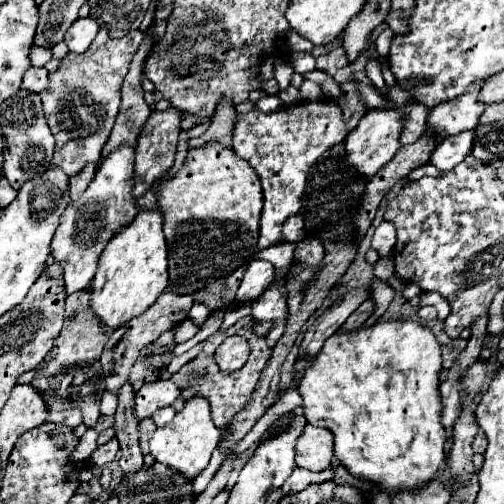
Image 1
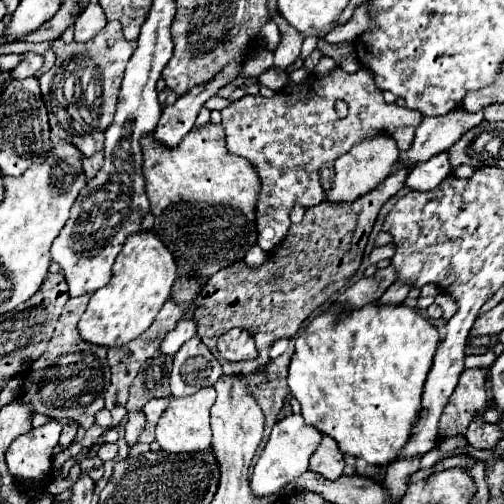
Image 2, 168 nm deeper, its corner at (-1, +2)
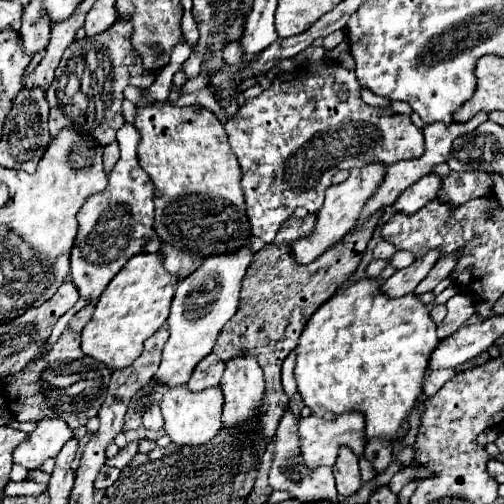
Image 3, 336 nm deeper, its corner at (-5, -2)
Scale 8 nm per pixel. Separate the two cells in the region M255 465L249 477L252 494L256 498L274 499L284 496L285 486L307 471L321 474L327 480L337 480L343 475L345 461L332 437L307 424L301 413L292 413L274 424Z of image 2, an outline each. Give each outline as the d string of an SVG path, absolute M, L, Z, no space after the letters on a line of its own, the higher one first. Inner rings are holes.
M292 413L274 424L262 454L249 477L249 486L256 498L274 499L284 496L285 486L308 471L311 456L320 445L322 433L310 426L301 413Z
M324 434L321 436L320 445L311 456L308 471L321 474L327 480L337 480L343 475L344 468L344 455L338 449L336 441Z

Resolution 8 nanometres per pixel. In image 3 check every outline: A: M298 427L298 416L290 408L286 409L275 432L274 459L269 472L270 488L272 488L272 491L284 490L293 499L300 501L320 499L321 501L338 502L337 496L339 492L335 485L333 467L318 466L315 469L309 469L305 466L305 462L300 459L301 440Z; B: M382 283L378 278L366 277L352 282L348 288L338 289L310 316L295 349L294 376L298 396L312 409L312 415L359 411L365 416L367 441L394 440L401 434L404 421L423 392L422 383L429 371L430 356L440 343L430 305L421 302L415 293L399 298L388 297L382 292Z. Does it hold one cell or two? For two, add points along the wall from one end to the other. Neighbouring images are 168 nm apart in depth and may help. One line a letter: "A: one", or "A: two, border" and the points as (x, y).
A: one
B: one

